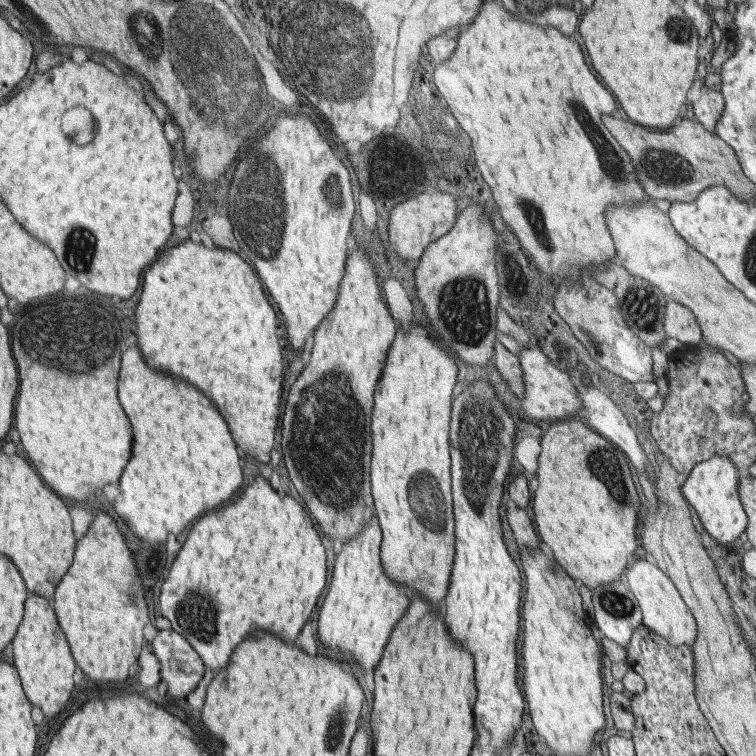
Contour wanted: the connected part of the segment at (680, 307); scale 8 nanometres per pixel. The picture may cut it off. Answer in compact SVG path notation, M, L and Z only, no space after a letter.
M667 301L664 330L669 343L674 345L699 345L703 340L701 328L694 313L687 306L676 301Z

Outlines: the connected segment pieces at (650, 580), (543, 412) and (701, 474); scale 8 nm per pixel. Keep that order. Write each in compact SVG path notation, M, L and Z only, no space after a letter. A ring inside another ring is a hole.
M638 557L634 562L630 560L625 575L629 588L640 605L644 626L648 626L653 634L664 638L670 646L687 645L690 648L696 642L697 624L672 579L668 578L649 557Z
M522 347L520 365L524 372L525 390L521 399L521 406L526 414L537 420L566 420L583 410L583 399L579 390L572 384L570 376L553 366L546 354L538 348Z
M714 455L694 465L681 485L681 492L696 510L704 528L721 544L736 542L747 527L747 514L739 495L739 480L742 475L730 457Z

